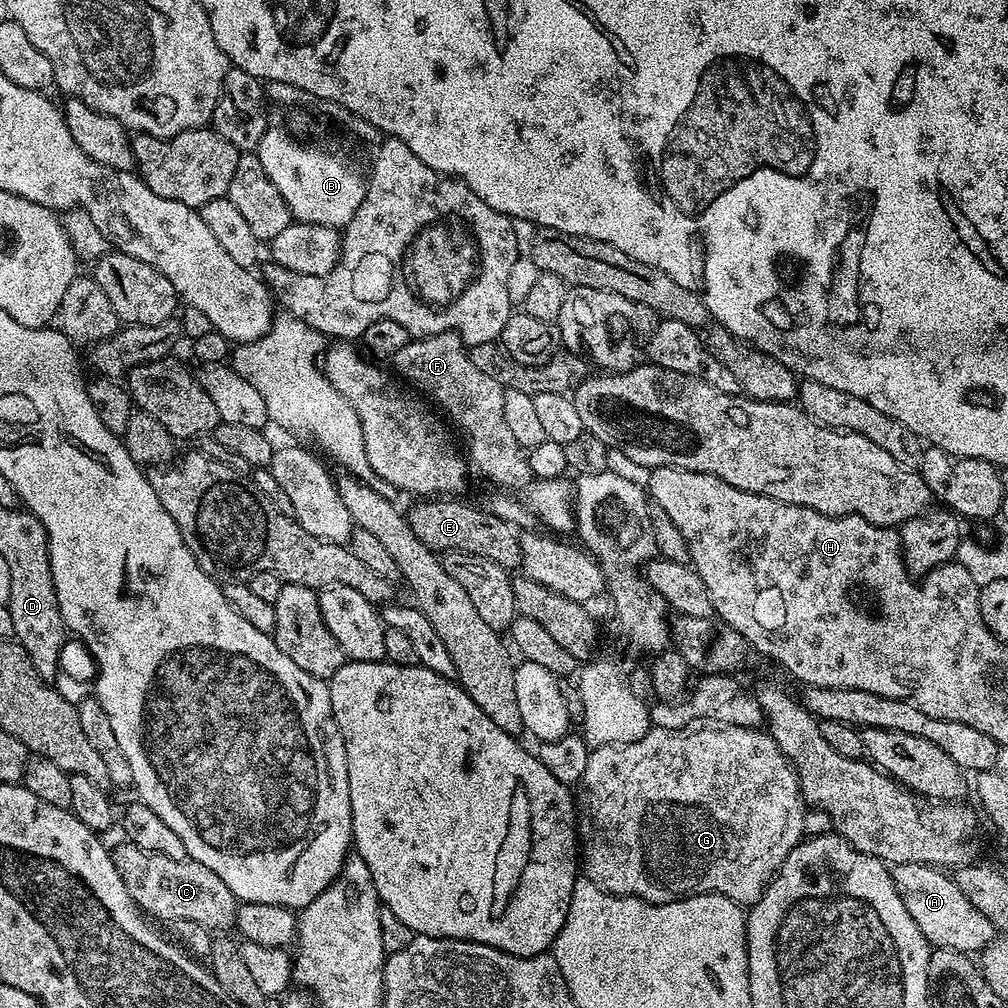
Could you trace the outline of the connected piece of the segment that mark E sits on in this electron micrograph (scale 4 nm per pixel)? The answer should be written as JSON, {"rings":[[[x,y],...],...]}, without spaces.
{"rings":[[[428,498],[416,502],[406,515],[410,522],[410,530],[414,530],[417,538],[425,546],[437,554],[445,552],[469,552],[478,558],[490,558],[498,566],[509,570],[521,567],[524,555],[520,545],[518,530],[510,522],[502,522],[494,513],[483,507],[474,508],[470,504],[462,504],[458,498]]]}

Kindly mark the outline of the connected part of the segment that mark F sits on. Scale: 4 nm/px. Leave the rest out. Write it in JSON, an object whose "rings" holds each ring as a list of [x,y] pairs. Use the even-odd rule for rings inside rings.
{"rings":[[[457,332],[409,339],[398,354],[390,357],[390,364],[396,367],[402,379],[413,384],[413,389],[421,388],[416,390],[433,405],[441,404],[445,412],[443,415],[464,431],[468,439],[466,456],[475,471],[477,468],[490,483],[501,484],[504,490],[523,489],[533,479],[525,449],[520,447],[518,438],[514,438],[510,426],[506,426],[505,385],[490,378],[490,374],[482,374],[482,370],[474,366],[469,349]]]}

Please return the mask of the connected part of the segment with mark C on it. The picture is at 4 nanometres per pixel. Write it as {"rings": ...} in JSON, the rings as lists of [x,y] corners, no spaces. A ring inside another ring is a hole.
{"rings":[[[121,842],[114,848],[112,861],[116,863],[130,898],[141,913],[147,914],[153,921],[198,922],[198,926],[206,926],[214,934],[235,929],[238,907],[236,895],[230,886],[226,886],[226,882],[222,882],[222,878],[218,878],[218,874],[214,874],[214,870],[210,870],[210,866],[202,866],[191,858],[166,858],[163,854],[153,854],[151,850],[142,850],[142,846],[127,842]]]}

